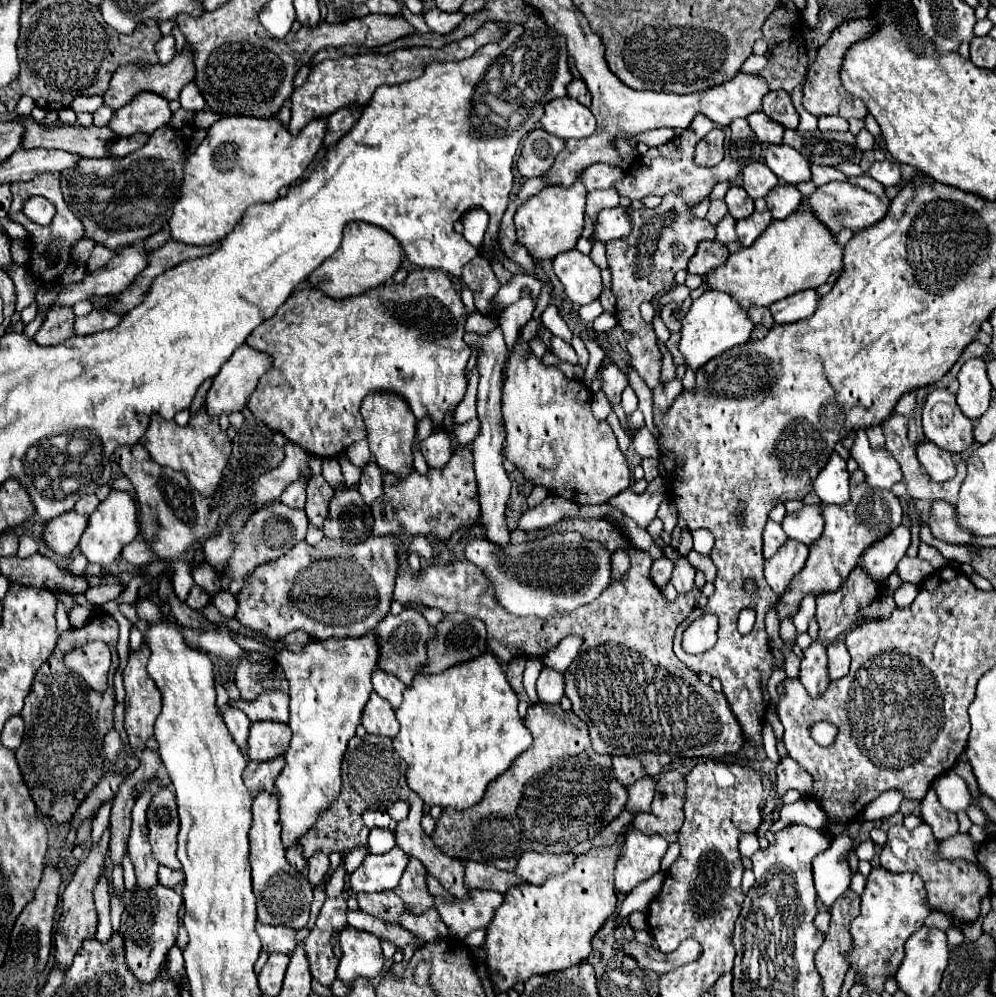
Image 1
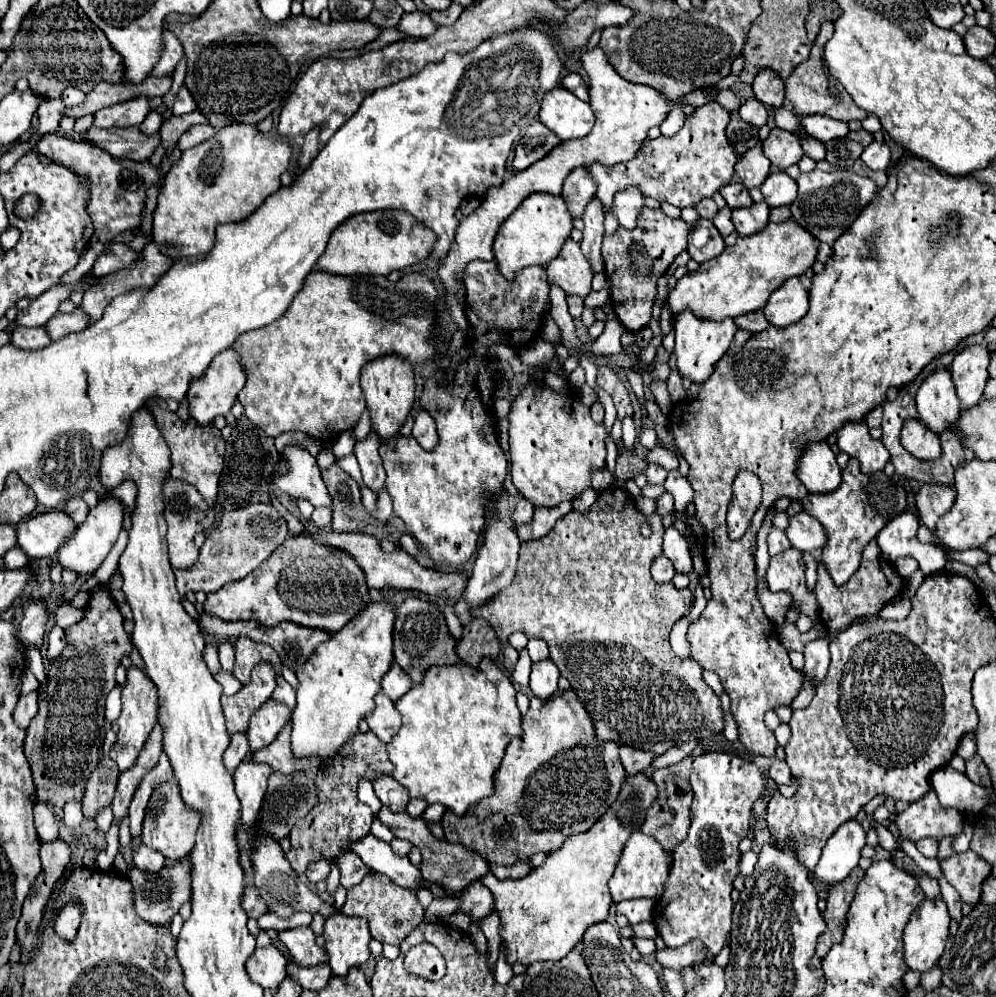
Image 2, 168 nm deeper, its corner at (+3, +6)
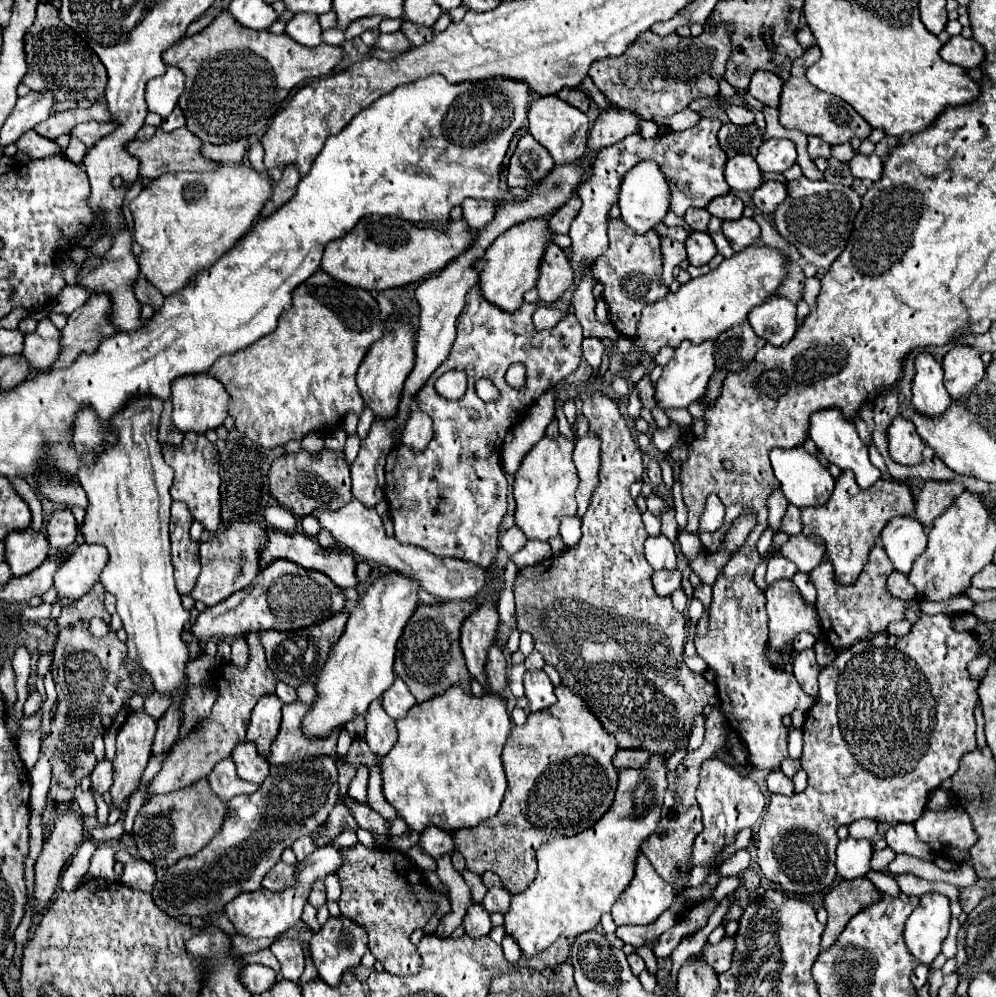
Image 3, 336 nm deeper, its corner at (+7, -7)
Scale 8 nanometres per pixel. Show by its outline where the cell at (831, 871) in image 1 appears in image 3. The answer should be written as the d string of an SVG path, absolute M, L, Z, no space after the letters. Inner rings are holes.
M845 838L837 846L837 878L851 880L857 876L865 876L871 862L873 850L869 840L857 840L857 838Z

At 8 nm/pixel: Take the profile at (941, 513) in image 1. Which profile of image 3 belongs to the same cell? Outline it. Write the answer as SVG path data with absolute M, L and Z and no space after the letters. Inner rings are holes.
M927 482L915 500L915 518L929 530L933 520L941 516L955 500L955 496L959 496L963 490L965 486L957 482Z

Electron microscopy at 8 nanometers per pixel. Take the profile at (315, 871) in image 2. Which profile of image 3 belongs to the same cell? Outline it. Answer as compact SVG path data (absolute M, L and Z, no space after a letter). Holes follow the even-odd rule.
M315 880L311 886L311 894L309 894L309 904L313 904L315 908L319 908L321 904L325 904L325 884L323 880Z

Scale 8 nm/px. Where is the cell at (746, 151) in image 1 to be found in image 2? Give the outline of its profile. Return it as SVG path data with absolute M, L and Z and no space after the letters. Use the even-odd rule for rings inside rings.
M739 111L731 113L731 121L727 125L727 137L729 137L729 143L735 147L737 155L743 155L747 149L751 149L759 143L757 127L751 123L745 123L739 117Z

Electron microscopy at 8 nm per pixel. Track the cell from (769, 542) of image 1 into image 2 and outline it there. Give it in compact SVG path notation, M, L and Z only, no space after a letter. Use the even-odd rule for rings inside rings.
M773 527L771 533L769 533L769 555L773 557L773 555L779 555L779 553L783 553L787 549L791 549L791 543L789 543L785 531Z

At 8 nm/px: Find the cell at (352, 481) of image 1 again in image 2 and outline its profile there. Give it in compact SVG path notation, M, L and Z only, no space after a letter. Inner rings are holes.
M353 429L351 431L343 431L343 435L339 435L339 439L335 439L333 443L333 453L337 459L353 453L353 447L355 447L355 433Z

